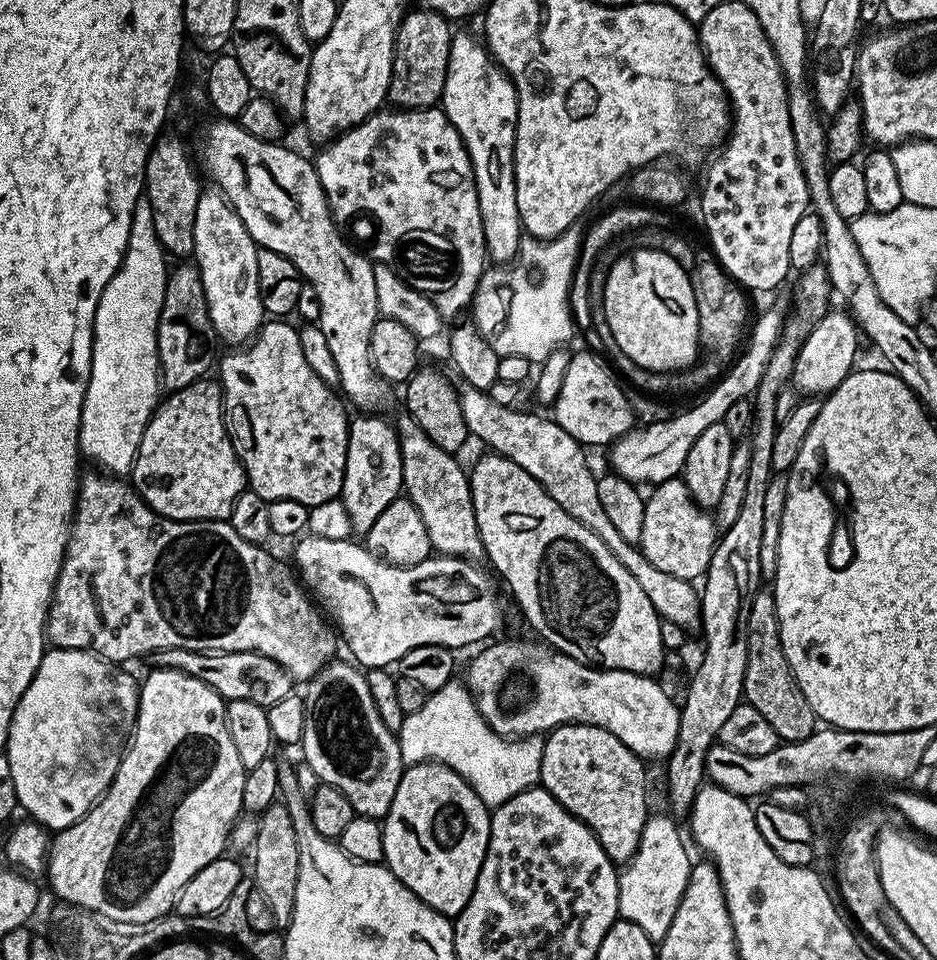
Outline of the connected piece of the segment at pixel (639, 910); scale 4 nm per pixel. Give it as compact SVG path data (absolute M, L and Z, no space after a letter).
M649 815L646 826L642 826L642 838L638 850L631 860L623 865L618 882L619 919L634 922L653 942L666 938L674 914L678 914L678 902L686 894L686 882L691 876L693 858L688 857L688 848L680 837L680 828L671 815Z

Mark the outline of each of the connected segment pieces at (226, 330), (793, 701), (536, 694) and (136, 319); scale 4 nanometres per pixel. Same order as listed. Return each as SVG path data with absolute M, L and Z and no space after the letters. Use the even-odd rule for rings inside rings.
M215 186L205 187L198 198L198 214L194 214L194 263L202 274L202 286L206 290L206 302L215 335L232 344L228 346L247 345L266 320L262 294L258 290L258 246L250 238L246 226L242 226L242 218L238 218L232 204Z
M757 591L750 606L748 619L748 657L744 675L743 699L780 735L781 741L804 740L818 728L815 710L806 702L806 694L798 686L794 674L784 657L780 623L776 613L776 597L771 591Z
M499 640L479 649L481 652L468 664L466 679L477 710L499 736L523 738L547 734L561 724L593 724L610 730L646 762L662 762L672 755L680 709L655 677L580 664L543 642Z
M142 198L134 206L124 261L98 302L92 335L92 377L80 419L81 453L87 459L89 456L97 469L117 478L131 473L142 434L162 400L158 318L169 271L170 260L154 231L150 202Z

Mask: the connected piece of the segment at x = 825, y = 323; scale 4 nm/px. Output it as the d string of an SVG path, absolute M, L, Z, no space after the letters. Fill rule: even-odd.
M828 311L820 320L812 325L808 336L800 346L800 353L794 362L794 374L791 387L804 398L824 398L834 391L845 378L857 367L856 351L862 342L858 325L847 311Z

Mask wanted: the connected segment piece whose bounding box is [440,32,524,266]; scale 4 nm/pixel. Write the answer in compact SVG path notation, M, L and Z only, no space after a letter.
M464 32L453 35L440 104L463 139L471 160L487 257L498 266L513 263L524 239L523 224L518 212L516 167L513 160L517 94L512 80L478 38L476 40Z

